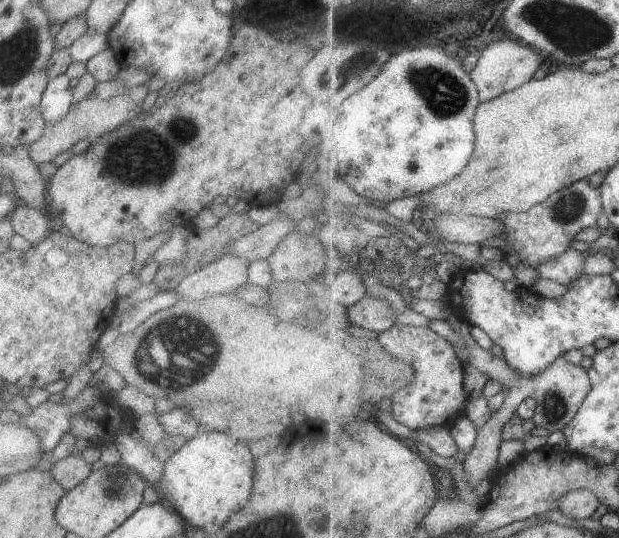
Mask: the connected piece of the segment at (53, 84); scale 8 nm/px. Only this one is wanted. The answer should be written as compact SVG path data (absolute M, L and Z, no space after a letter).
M65 74L48 79L45 90L39 101L39 112L45 123L55 122L63 118L67 111L74 106L72 100L72 88L69 87L69 79Z

